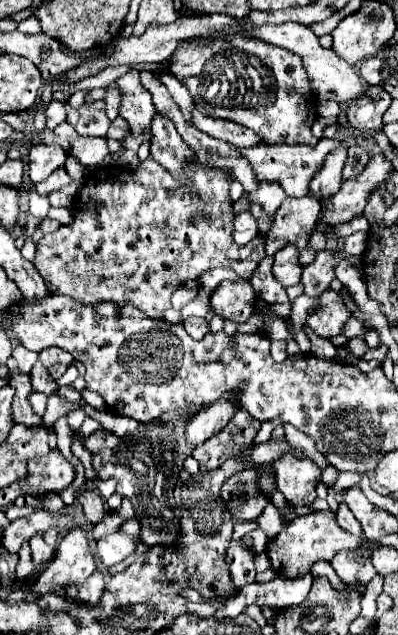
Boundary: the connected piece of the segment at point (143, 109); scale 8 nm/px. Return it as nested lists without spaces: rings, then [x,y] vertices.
[[[130,69],[124,77],[118,81],[120,93],[122,93],[122,105],[120,105],[120,117],[124,117],[132,129],[132,133],[152,133],[150,125],[156,115],[156,107],[152,103],[150,93],[140,83],[140,73],[136,69]]]

